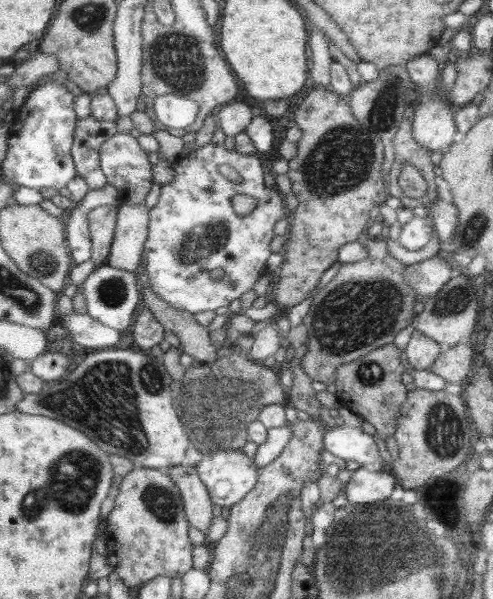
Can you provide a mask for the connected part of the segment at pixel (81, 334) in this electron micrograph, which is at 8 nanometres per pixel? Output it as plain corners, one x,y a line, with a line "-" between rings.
76,310
61,316
57,316
56,323
61,323
69,331
70,341
80,346
96,347
96,349
115,348
114,345
122,339
121,332
100,323
87,313
82,315

